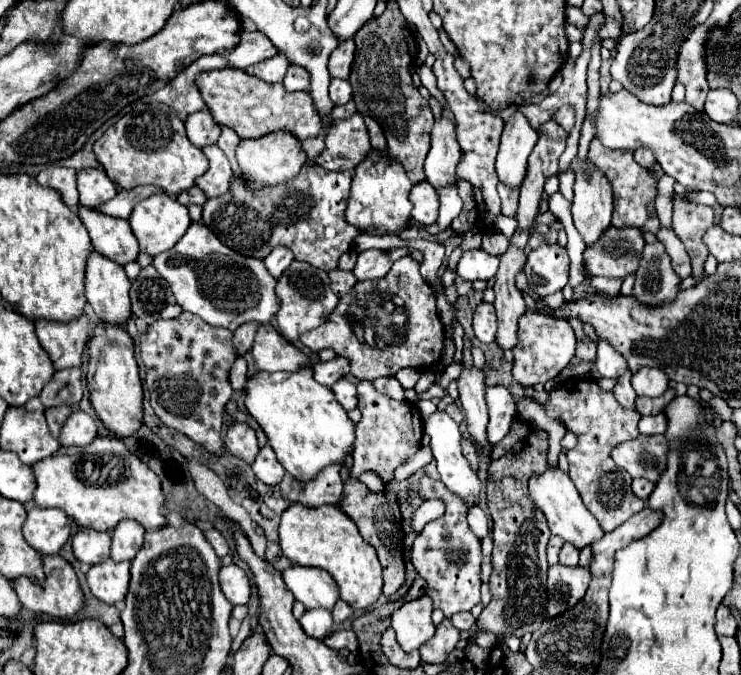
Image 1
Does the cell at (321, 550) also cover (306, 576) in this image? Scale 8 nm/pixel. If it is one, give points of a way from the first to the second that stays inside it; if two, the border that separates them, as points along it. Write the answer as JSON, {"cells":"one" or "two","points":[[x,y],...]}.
{"cells":"two","points":[[292,564],[316,567],[317,569],[327,571],[338,585],[340,598]]}

